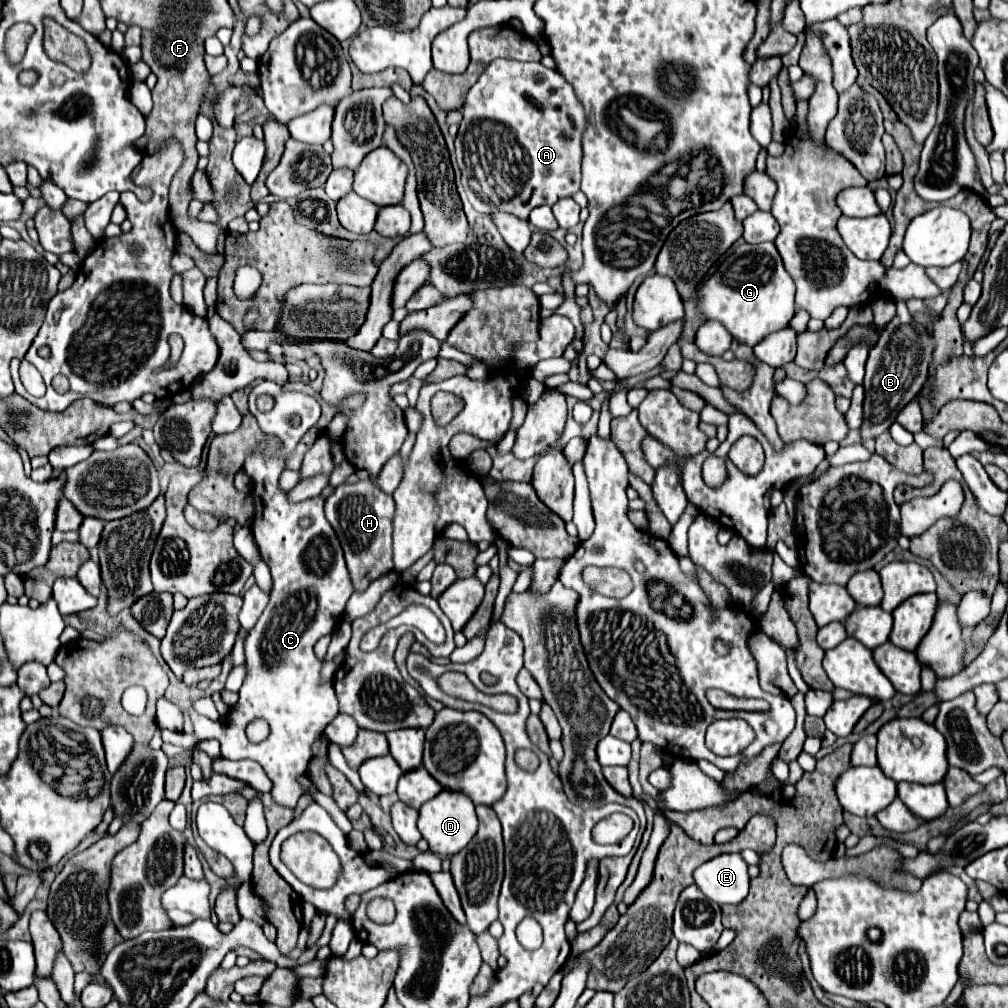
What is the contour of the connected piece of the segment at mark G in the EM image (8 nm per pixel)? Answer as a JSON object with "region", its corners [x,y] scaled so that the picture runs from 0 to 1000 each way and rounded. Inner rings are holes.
{"region":[[[737,240],[729,244],[711,270],[693,282],[691,308],[699,317],[715,319],[729,337],[741,343],[749,343],[763,329],[779,325],[789,312],[789,284],[783,272],[779,272],[769,242],[757,240],[747,244]]]}

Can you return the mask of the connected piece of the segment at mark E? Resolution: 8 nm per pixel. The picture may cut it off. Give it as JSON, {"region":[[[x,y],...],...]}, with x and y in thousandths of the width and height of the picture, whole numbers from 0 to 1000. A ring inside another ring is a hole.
{"region":[[[715,847],[689,863],[689,877],[711,897],[733,897],[743,885],[741,855],[735,847]]]}

